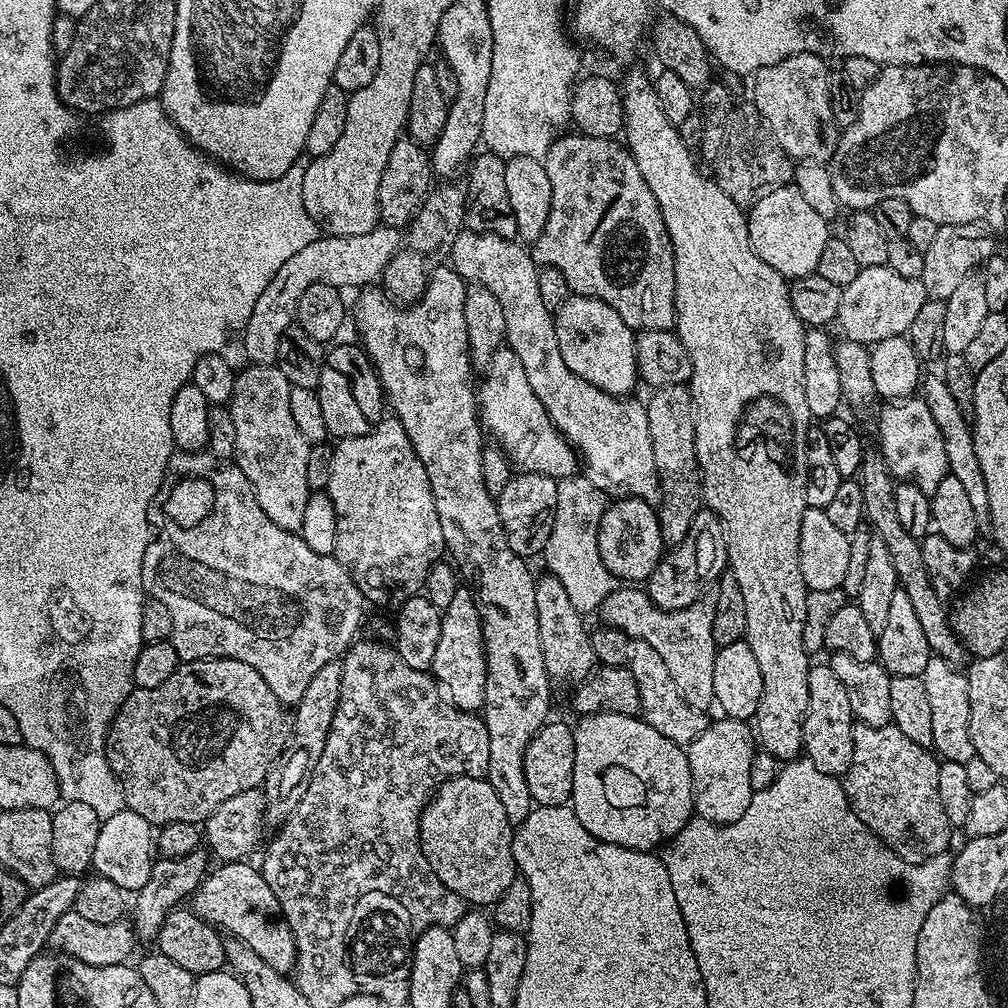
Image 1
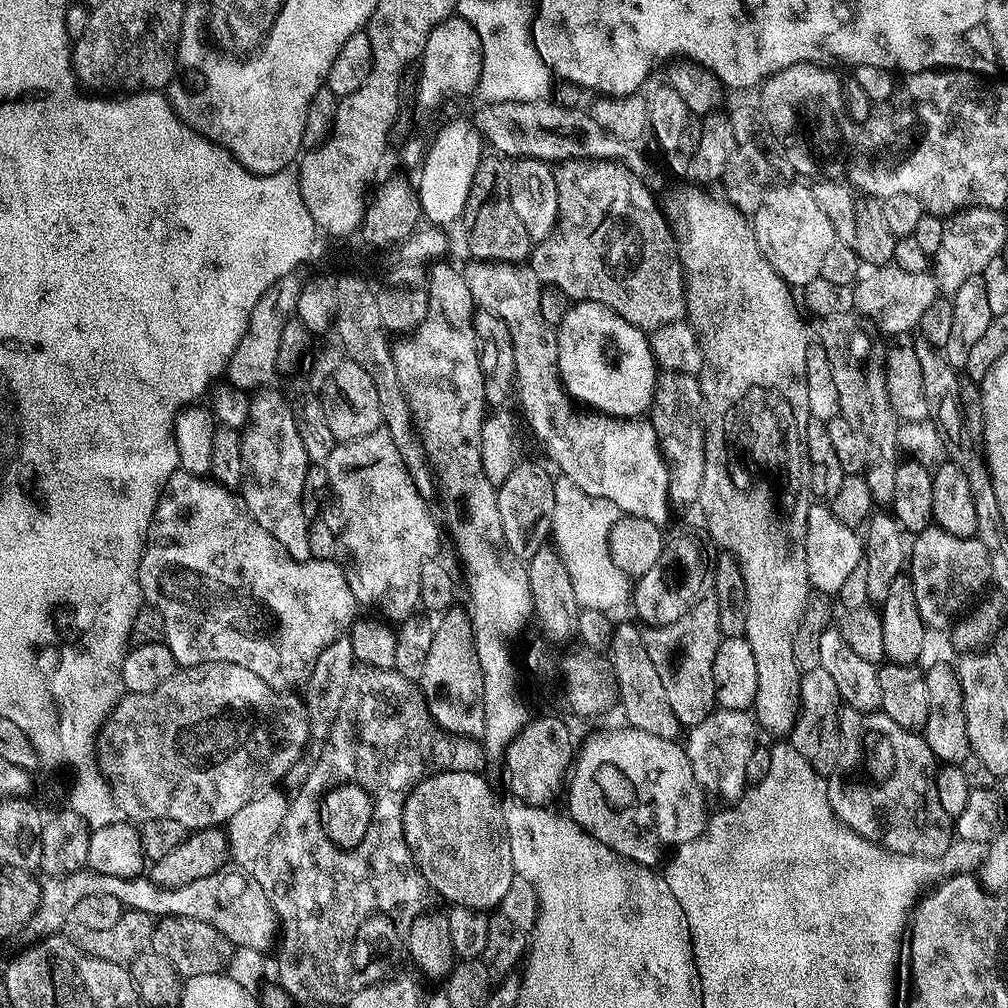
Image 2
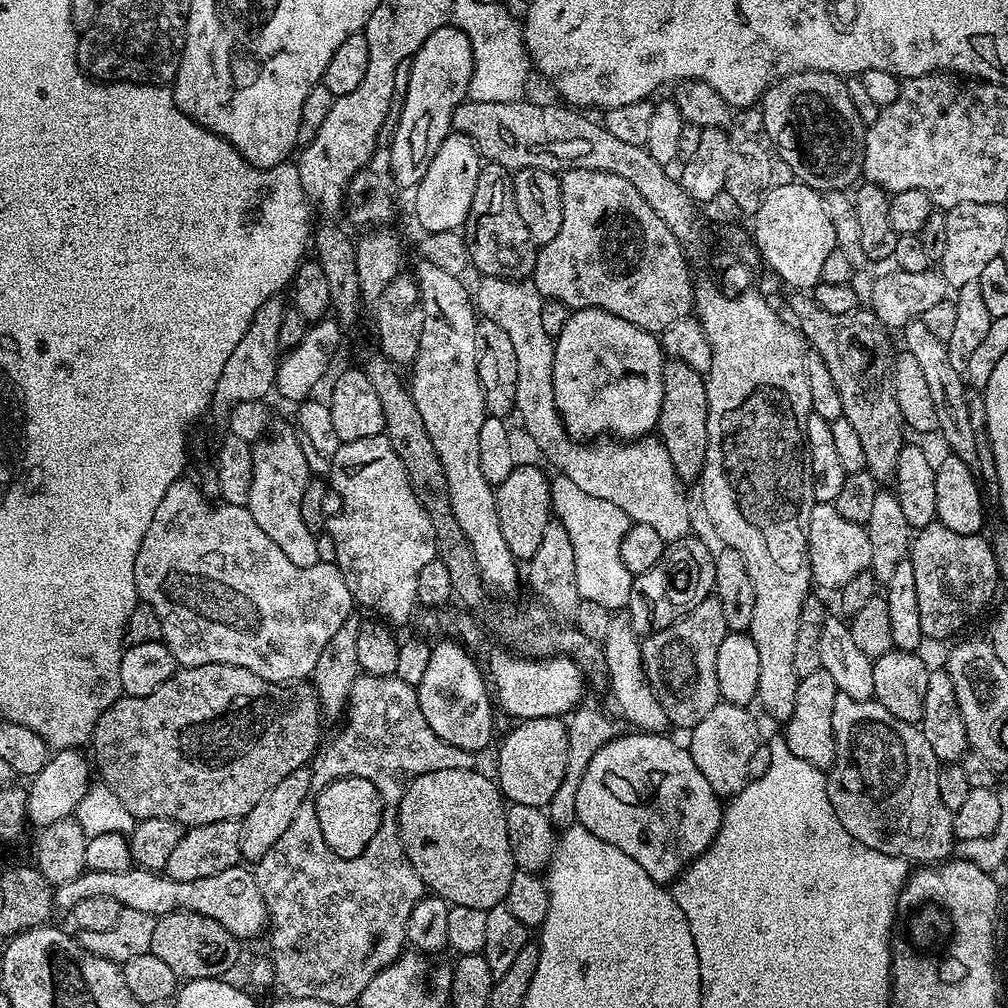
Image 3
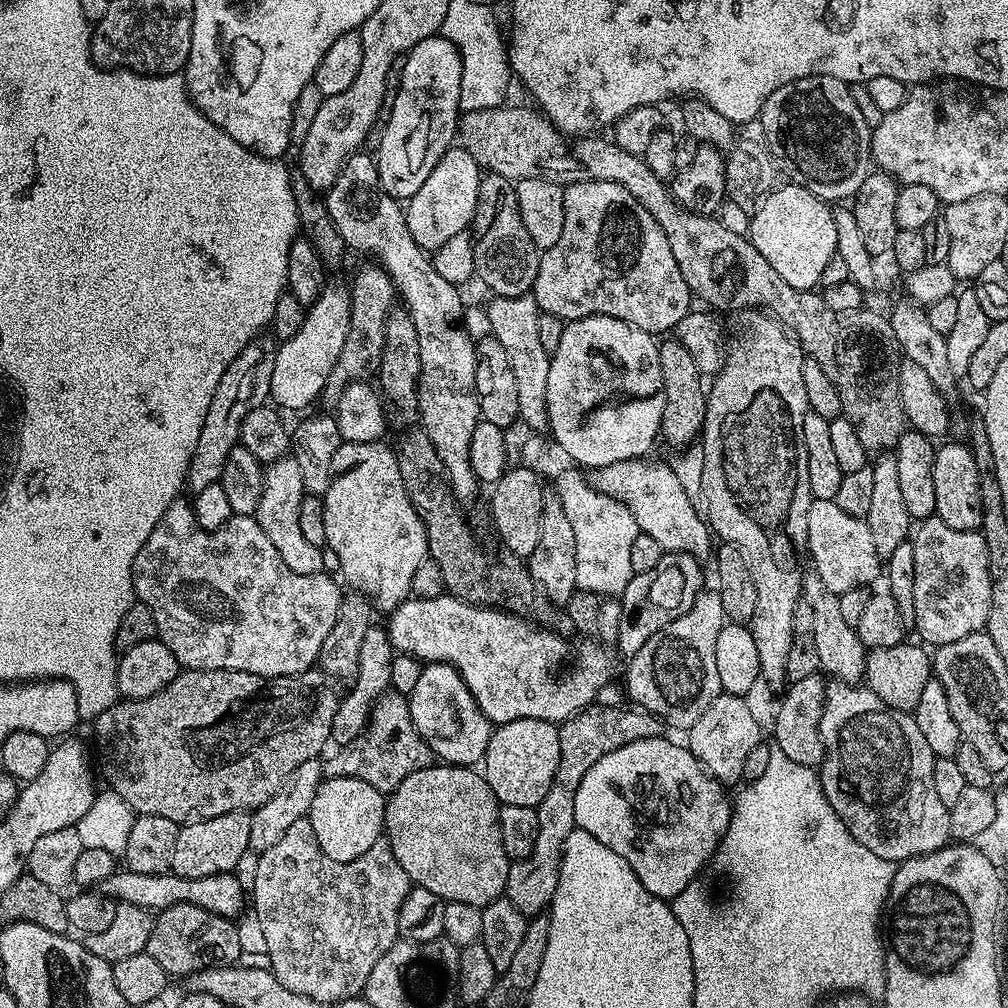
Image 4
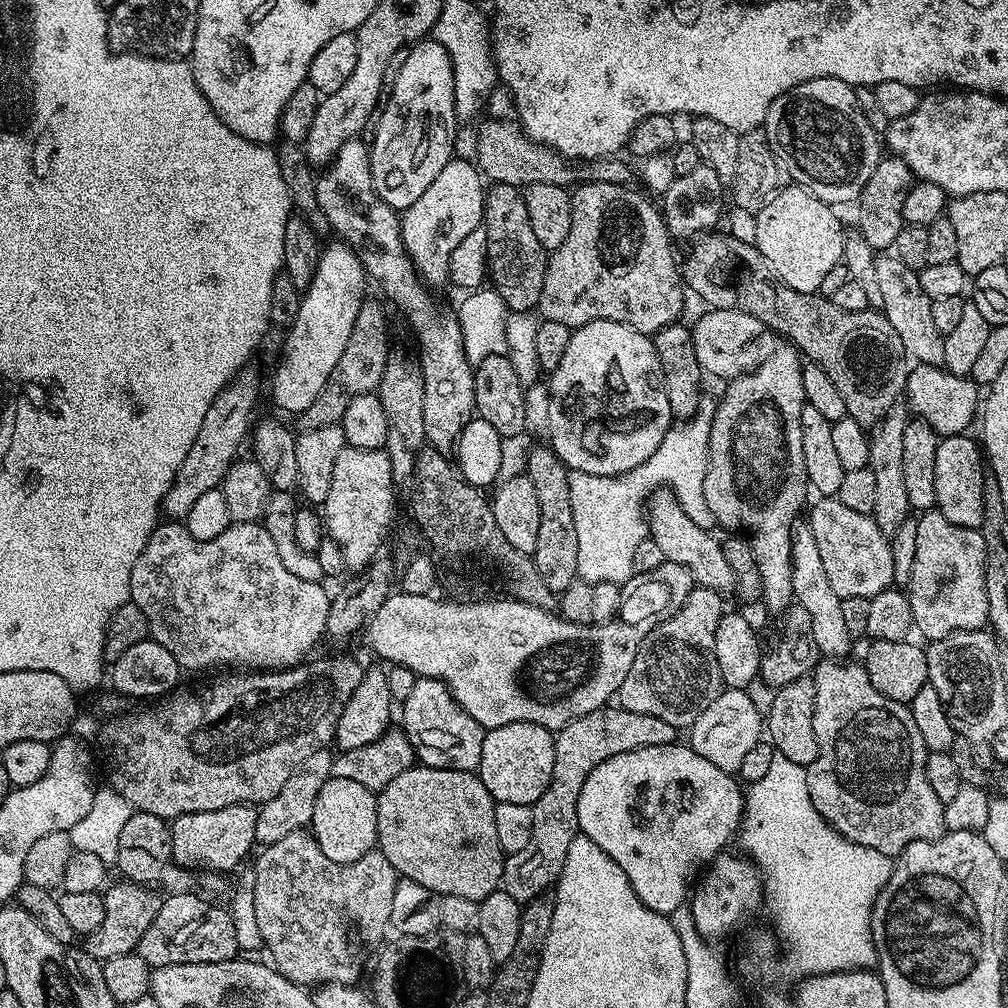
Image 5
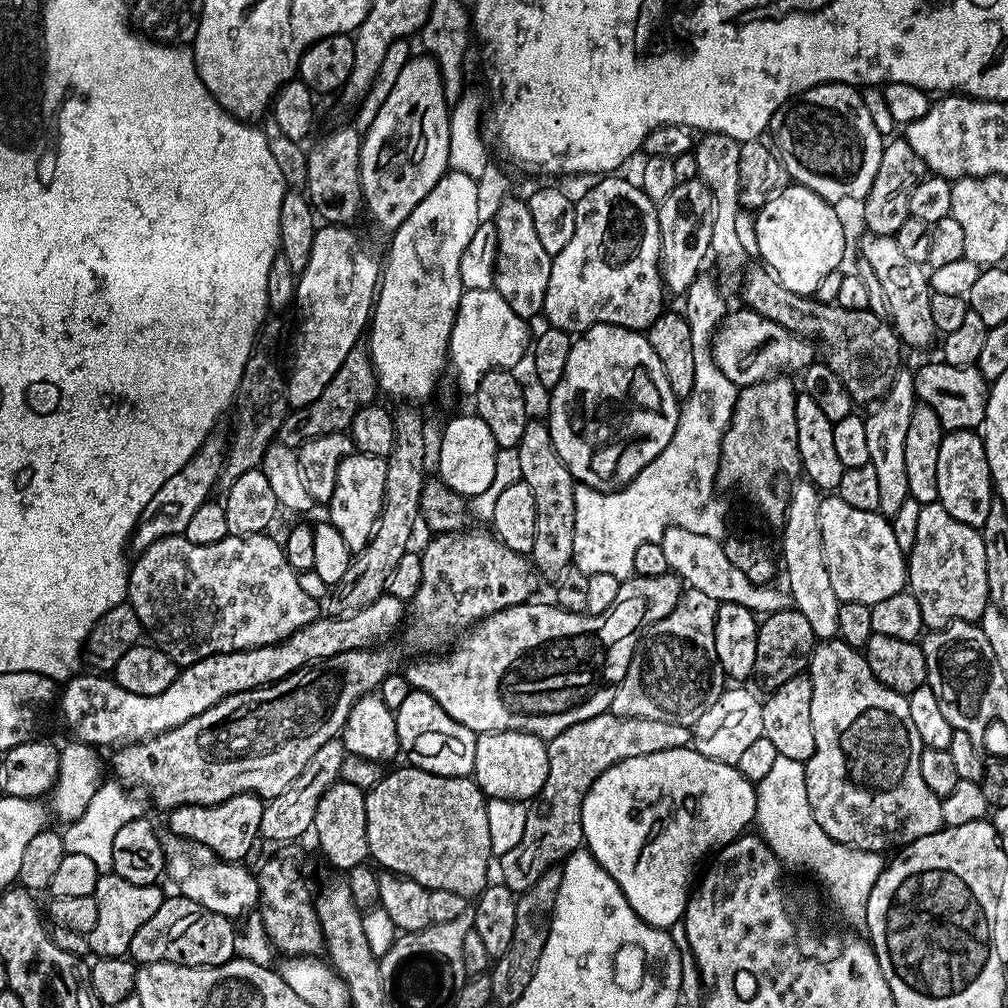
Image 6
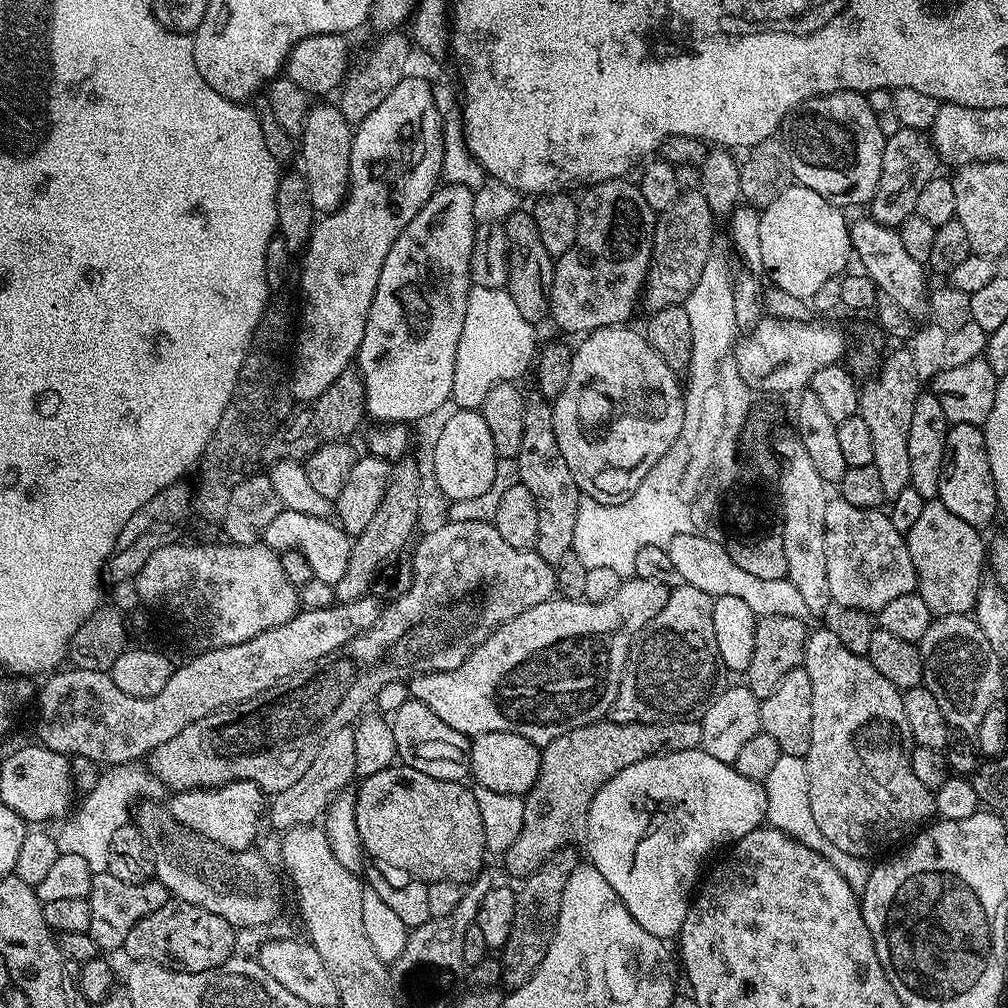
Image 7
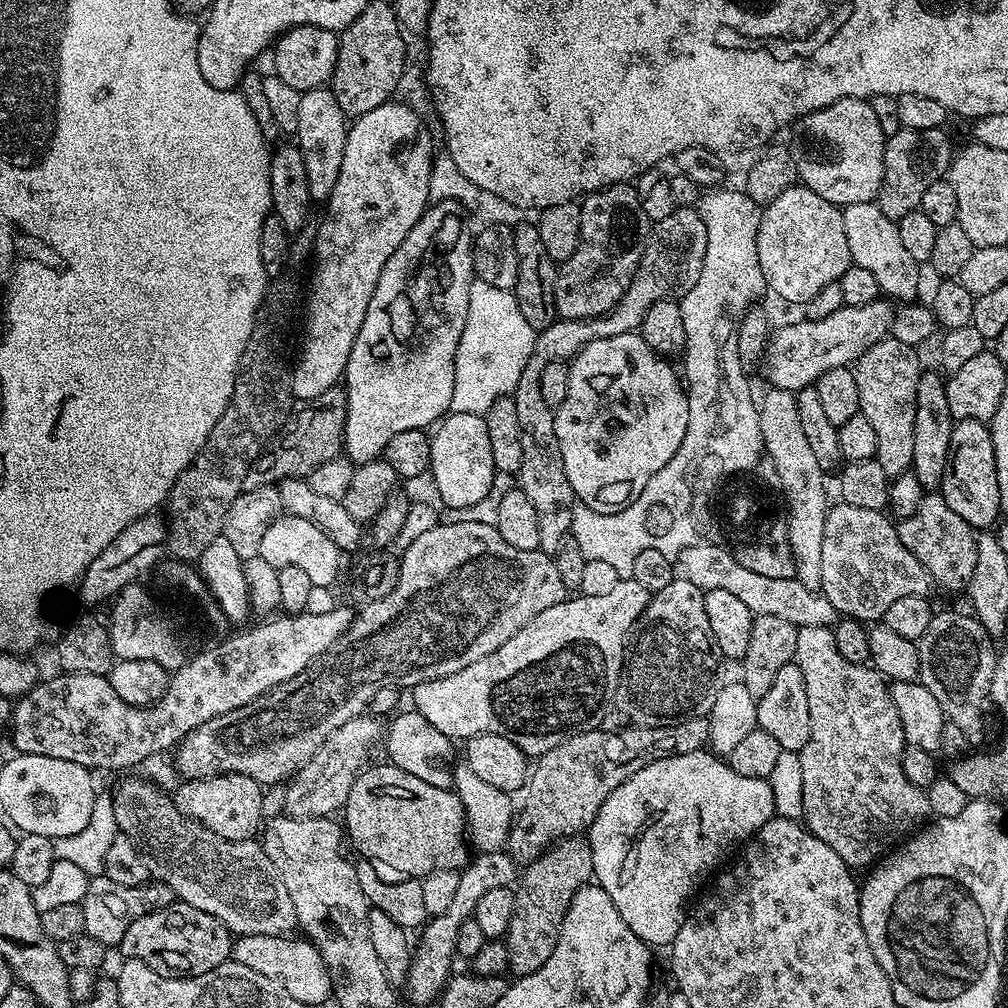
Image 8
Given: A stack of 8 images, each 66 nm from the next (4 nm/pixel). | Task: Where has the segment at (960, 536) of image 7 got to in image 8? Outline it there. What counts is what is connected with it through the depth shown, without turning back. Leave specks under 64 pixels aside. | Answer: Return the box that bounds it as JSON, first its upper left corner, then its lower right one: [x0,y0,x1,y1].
[896,494,977,593]

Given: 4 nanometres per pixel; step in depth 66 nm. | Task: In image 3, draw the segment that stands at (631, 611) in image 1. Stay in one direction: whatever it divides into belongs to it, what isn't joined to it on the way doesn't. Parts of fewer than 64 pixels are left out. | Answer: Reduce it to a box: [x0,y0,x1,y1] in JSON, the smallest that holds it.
[643,594,728,730]

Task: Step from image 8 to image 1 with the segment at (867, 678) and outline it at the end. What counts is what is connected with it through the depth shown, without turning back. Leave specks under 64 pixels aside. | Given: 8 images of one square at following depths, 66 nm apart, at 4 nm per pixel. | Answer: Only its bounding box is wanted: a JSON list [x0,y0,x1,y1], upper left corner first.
[842,722,954,862]

